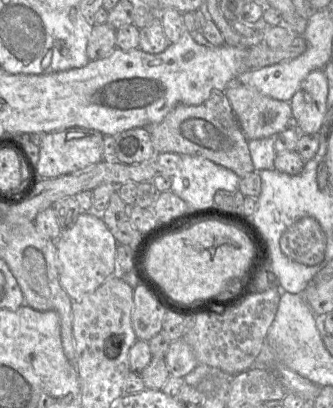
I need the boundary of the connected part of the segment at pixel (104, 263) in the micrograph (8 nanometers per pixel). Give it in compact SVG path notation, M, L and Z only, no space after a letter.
M91 211L81 212L71 228L62 229L55 243L59 260L60 285L72 301L83 299L111 276L121 277L121 273L117 271L116 262L118 243L101 215Z

